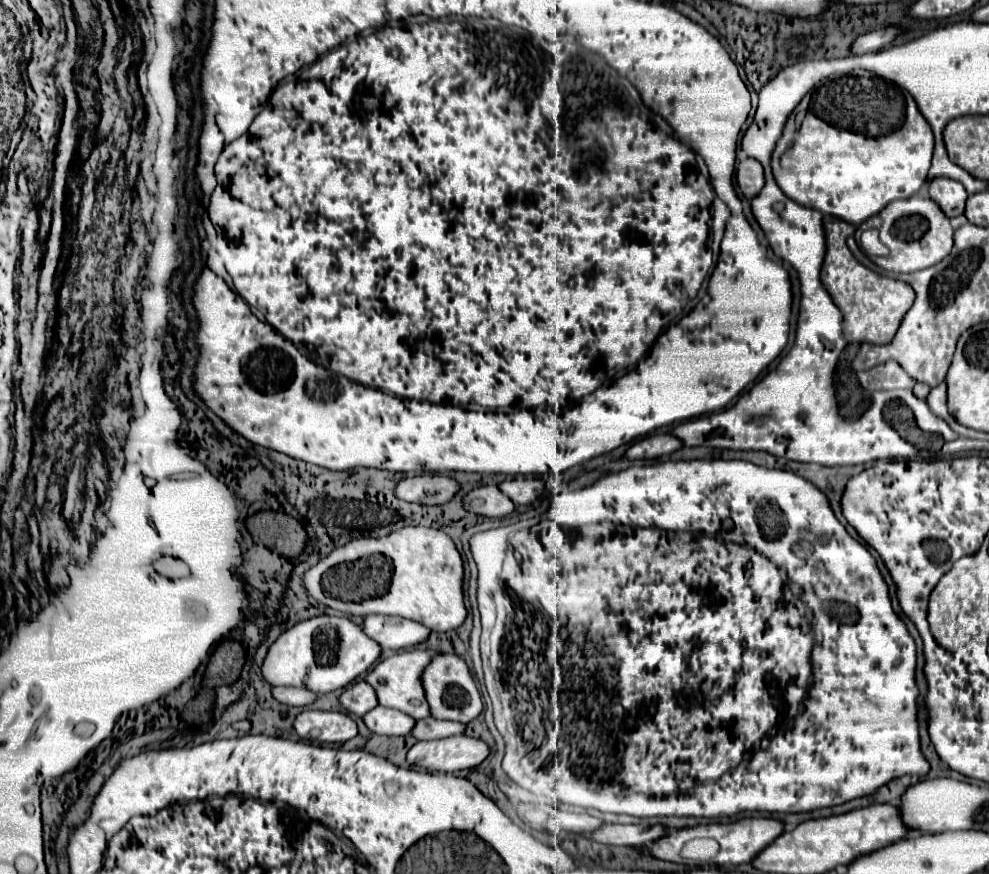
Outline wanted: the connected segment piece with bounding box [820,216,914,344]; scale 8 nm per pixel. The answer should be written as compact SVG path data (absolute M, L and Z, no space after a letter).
M824 216L824 234L826 234L826 256L822 264L820 280L834 304L842 312L842 336L848 344L852 342L870 342L870 344L886 344L896 334L900 320L908 312L914 302L914 290L910 284L902 280L892 280L880 276L866 266L862 266L846 246L846 238L854 234L854 226L836 218Z

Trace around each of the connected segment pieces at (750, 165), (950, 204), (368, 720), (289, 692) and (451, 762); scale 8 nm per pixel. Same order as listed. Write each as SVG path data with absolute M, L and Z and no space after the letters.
M742 156L736 166L736 182L746 200L752 200L764 186L762 166L754 158Z
M934 178L928 184L928 194L948 218L964 214L964 202L968 198L968 192L964 192L964 186L960 182L950 178Z
M384 706L372 708L372 712L362 716L366 728L382 736L406 736L414 728L414 720L400 710L390 710Z
M274 686L272 696L288 706L306 706L316 700L316 694L306 688L290 688L290 686Z
M466 734L416 742L408 750L408 764L434 772L456 772L476 768L490 754L488 746Z

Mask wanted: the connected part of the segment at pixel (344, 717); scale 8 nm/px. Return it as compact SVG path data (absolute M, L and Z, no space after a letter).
M306 710L294 720L294 730L300 738L308 736L318 742L338 742L344 744L358 734L356 722L344 712L320 712Z

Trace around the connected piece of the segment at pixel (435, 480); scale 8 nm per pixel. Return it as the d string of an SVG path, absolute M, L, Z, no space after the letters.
M420 474L402 478L394 486L394 496L404 502L418 502L418 504L446 504L458 490L458 484L440 474Z

